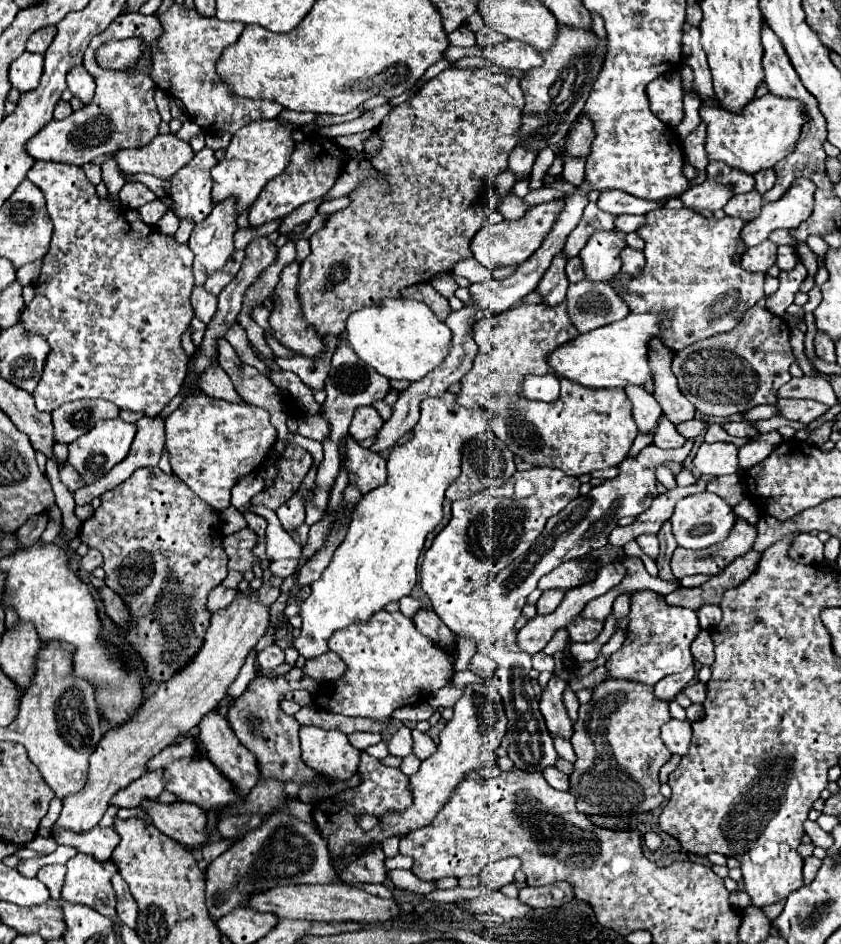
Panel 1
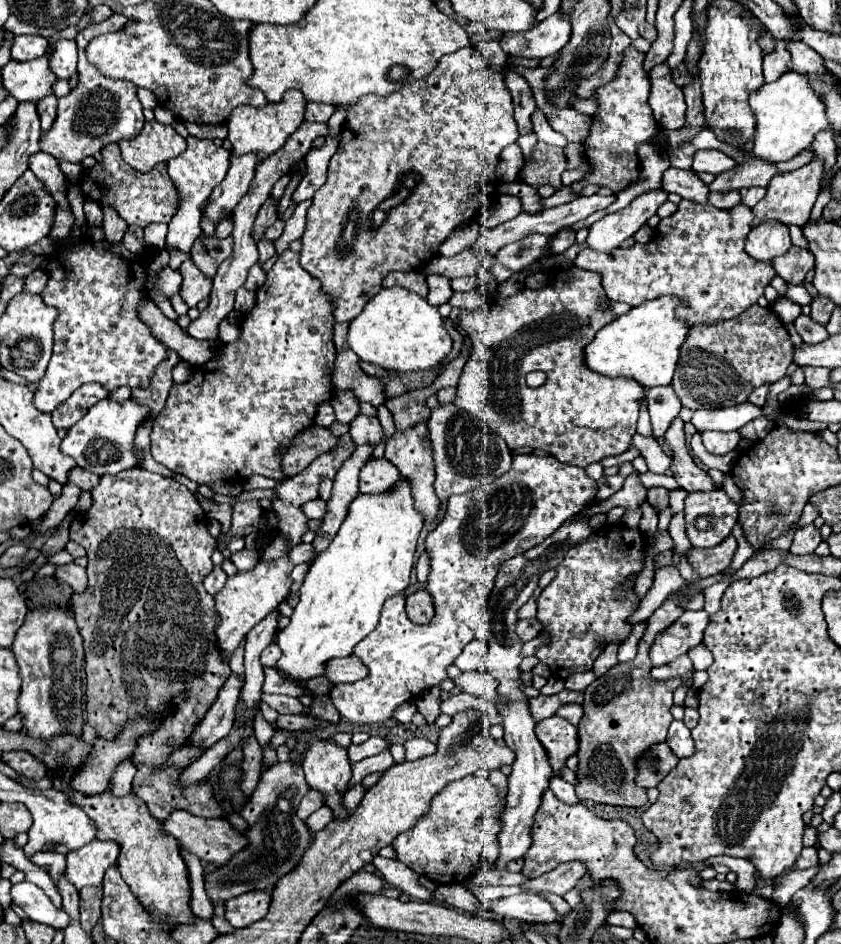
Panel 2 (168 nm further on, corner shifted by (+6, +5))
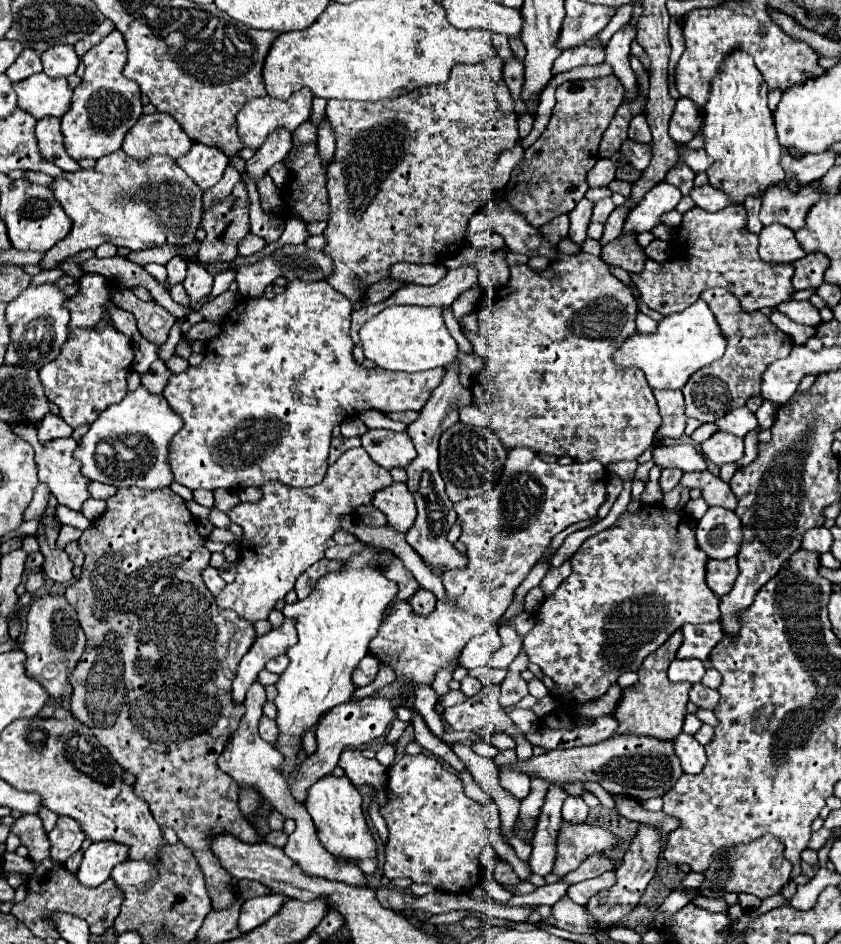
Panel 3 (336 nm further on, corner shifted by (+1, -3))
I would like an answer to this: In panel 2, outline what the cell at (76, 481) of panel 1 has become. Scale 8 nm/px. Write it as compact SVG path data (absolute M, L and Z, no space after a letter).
M78 466L68 472L68 482L76 484L78 488L84 488L84 490L92 490L98 484L98 480L100 480L100 476L92 474L92 472L84 470L84 468L78 468Z

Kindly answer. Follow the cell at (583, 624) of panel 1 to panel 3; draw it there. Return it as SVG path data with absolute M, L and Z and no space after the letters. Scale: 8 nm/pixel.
M641 504L639 512L623 512L611 528L583 542L581 550L571 558L571 576L543 600L533 616L533 630L523 638L523 650L529 660L555 682L553 694L557 708L543 716L543 728L571 730L575 726L593 724L593 718L571 710L601 698L627 668L637 672L643 660L665 644L683 624L719 620L719 596L705 582L707 560L709 558L705 558L705 552L701 552L695 540L695 520L685 510L667 510L661 504Z

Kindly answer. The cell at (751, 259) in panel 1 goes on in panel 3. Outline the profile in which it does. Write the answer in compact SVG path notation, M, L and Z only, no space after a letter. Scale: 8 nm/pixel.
M783 224L765 226L759 234L759 242L761 260L771 264L789 264L805 256L805 250L801 248L801 244L797 244L795 232L785 228Z

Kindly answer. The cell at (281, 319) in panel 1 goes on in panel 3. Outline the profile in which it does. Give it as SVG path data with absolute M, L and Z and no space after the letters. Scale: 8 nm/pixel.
M293 280L287 284L283 294L277 294L275 298L241 298L237 302L237 306L223 318L221 322L221 334L213 340L207 342L207 350L205 350L205 358L199 366L189 366L185 372L181 374L173 374L169 378L169 384L163 390L163 396L167 398L169 406L185 420L183 428L177 432L177 436L171 442L171 468L175 474L175 480L183 486L187 486L189 490L197 490L197 488L205 488L205 490L215 490L215 488L247 488L247 486L261 486L265 482L277 480L281 484L287 486L315 486L323 480L325 472L327 472L327 458L329 458L329 442L331 442L331 430L341 424L347 416L359 416L365 410L381 410L383 414L389 412L405 412L405 410L417 410L421 412L421 408L425 406L425 402L429 400L429 396L433 394L433 390L441 384L445 370L443 368L435 368L429 372L419 372L419 374L405 374L405 372L391 372L391 370L383 370L383 368L363 368L361 364L355 362L353 358L353 340L349 336L349 326L351 326L351 312L353 306L351 302L341 296L341 292L333 290L327 282L303 282L303 280Z

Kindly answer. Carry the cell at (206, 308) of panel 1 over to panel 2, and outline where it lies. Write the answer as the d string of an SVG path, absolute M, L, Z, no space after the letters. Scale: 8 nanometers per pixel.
M186 260L182 266L180 266L180 274L184 278L182 282L182 300L190 306L190 308L196 308L198 302L206 300L212 292L212 280L206 278L196 266L192 260Z

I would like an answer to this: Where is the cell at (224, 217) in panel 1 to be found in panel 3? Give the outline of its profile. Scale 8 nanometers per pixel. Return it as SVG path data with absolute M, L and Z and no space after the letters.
M277 128L277 132L273 132L269 140L265 140L265 144L257 150L257 154L251 160L247 160L249 178L255 178L255 182L263 178L273 164L285 160L291 148L293 148L293 132L285 132L285 128Z

